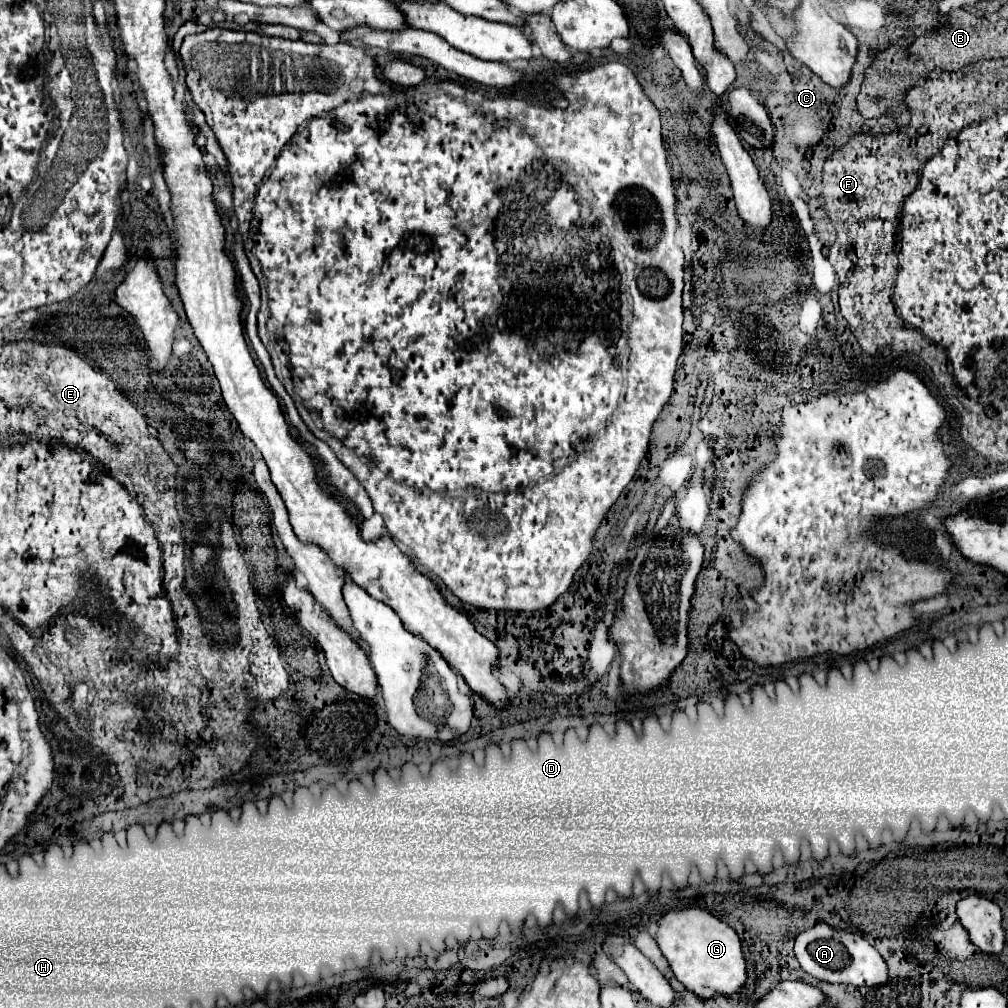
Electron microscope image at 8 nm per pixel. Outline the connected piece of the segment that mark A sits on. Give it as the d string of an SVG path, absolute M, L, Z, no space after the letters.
M818 923L816 927L800 933L794 945L796 959L800 967L810 973L812 977L826 981L826 983L844 983L854 987L874 987L888 981L888 965L862 935L838 931L828 927L826 923Z

